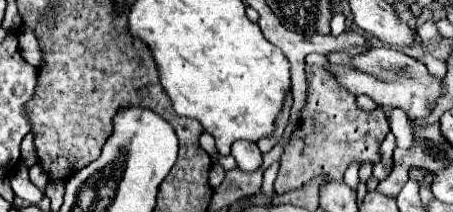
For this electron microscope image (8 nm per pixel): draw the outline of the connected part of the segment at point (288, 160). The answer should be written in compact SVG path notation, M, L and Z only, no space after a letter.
M307 66L307 104L299 116L297 128L291 134L289 142L283 146L281 166L275 180L275 192L285 194L299 190L309 184L313 178L323 176L321 184L341 182L349 164L379 164L381 162L381 142L389 132L389 122L385 112L377 108L377 120L371 120L375 112L363 114L355 106L355 98L345 92L341 86L331 82L327 72L321 66Z

